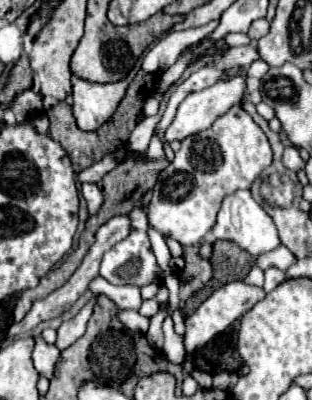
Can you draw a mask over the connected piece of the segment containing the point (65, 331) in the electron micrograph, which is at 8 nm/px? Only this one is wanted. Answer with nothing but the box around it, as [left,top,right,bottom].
[56,299,96,351]

